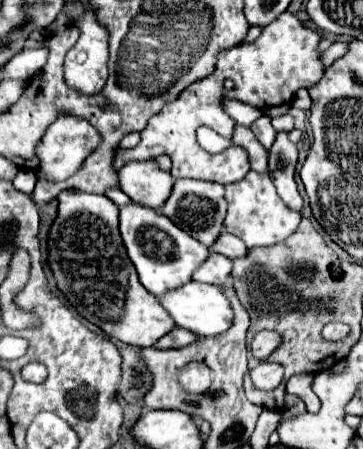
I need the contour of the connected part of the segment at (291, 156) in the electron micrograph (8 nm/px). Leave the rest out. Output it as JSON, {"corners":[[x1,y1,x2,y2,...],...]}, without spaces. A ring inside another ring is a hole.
{"corners":[[279,131,273,147,269,149,269,175,277,187,277,195,285,201,293,211,301,211,303,199,297,191,297,183,293,179,297,163,297,145,289,141,287,131]]}

